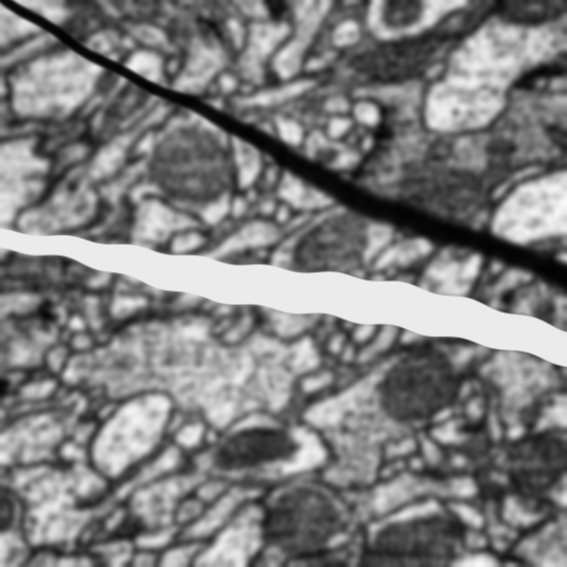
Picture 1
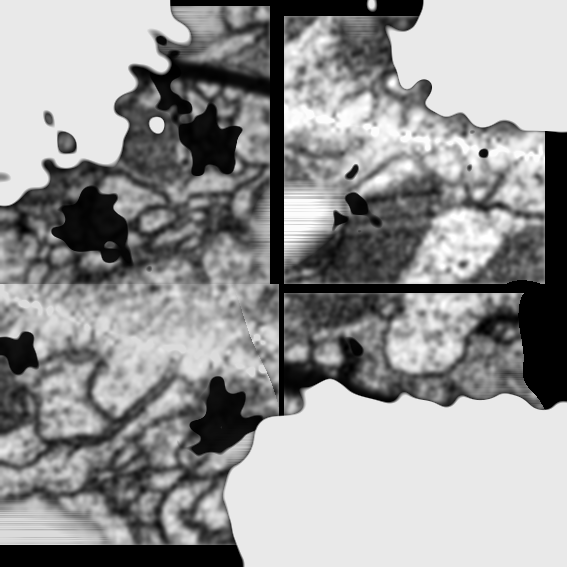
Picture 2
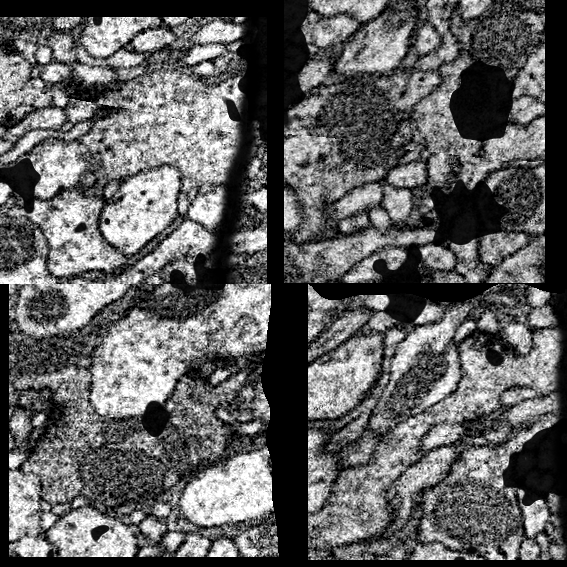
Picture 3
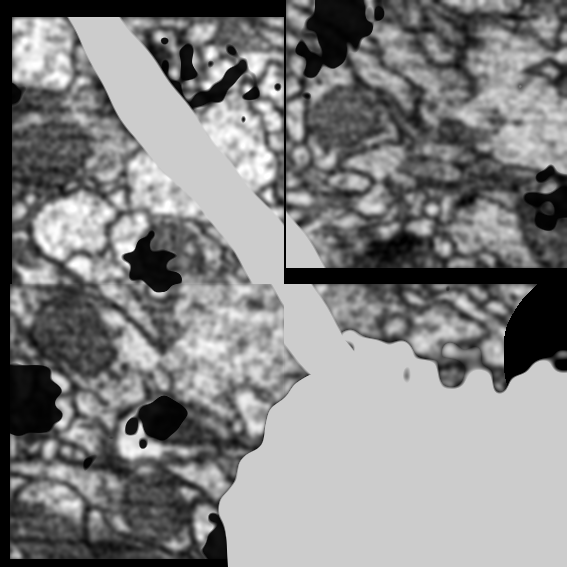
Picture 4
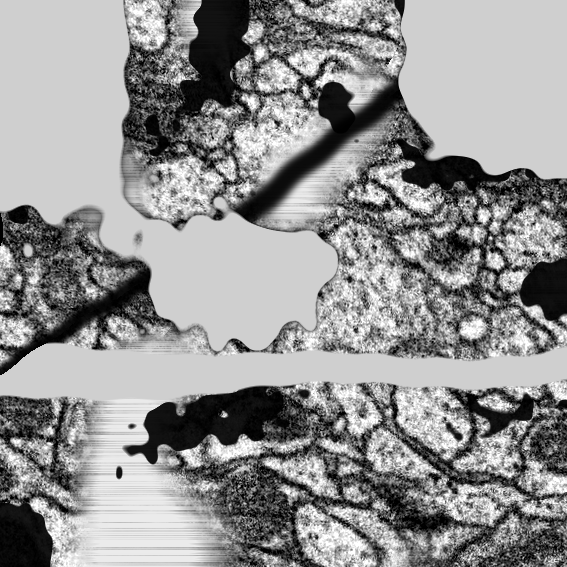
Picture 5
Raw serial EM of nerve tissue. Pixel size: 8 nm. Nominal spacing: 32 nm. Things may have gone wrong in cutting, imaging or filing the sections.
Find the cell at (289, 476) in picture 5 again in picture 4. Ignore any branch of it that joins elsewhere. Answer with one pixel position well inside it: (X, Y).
(204, 474)

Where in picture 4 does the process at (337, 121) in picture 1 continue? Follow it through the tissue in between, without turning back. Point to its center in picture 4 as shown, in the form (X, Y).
(209, 53)

